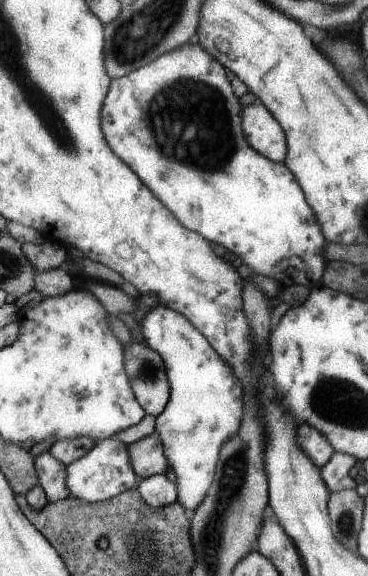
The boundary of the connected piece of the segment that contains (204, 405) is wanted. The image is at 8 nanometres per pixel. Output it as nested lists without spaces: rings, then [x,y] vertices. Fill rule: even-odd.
[[[161,304],[150,307],[138,321],[143,343],[155,350],[164,361],[164,370],[169,382],[170,394],[164,410],[155,418],[155,432],[161,440],[168,467],[176,475],[175,501],[190,515],[203,501],[212,483],[219,461],[220,447],[236,434],[241,416],[241,383],[231,375],[231,369],[223,359],[209,347],[201,331],[185,319],[179,312],[163,307]]]

